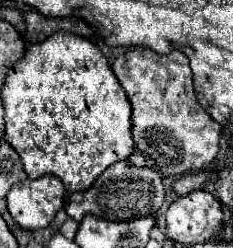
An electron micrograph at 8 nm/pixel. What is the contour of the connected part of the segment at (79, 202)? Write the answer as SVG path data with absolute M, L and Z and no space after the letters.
M117 161L105 169L87 191L69 193L65 211L71 219L81 221L85 215L95 215L109 221L127 221L133 217L155 217L165 201L163 175L155 167L133 167L127 161Z

